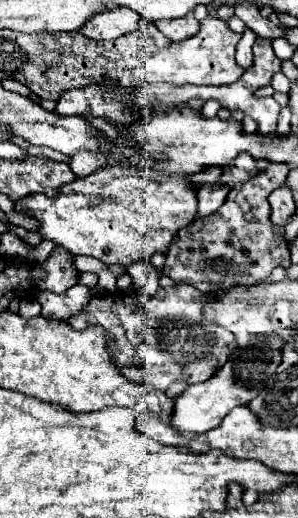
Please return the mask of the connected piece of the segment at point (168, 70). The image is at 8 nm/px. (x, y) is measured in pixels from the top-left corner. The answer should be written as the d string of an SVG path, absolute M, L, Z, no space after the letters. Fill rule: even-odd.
M206 16L200 22L198 36L192 36L190 40L184 40L182 44L170 44L170 48L160 48L156 52L156 56L150 58L134 74L140 80L144 80L146 84L156 84L156 82L164 82L170 86L186 86L186 84L222 86L222 84L232 84L244 74L244 68L240 68L234 60L236 44L240 38L242 38L242 34L232 32L224 20Z

